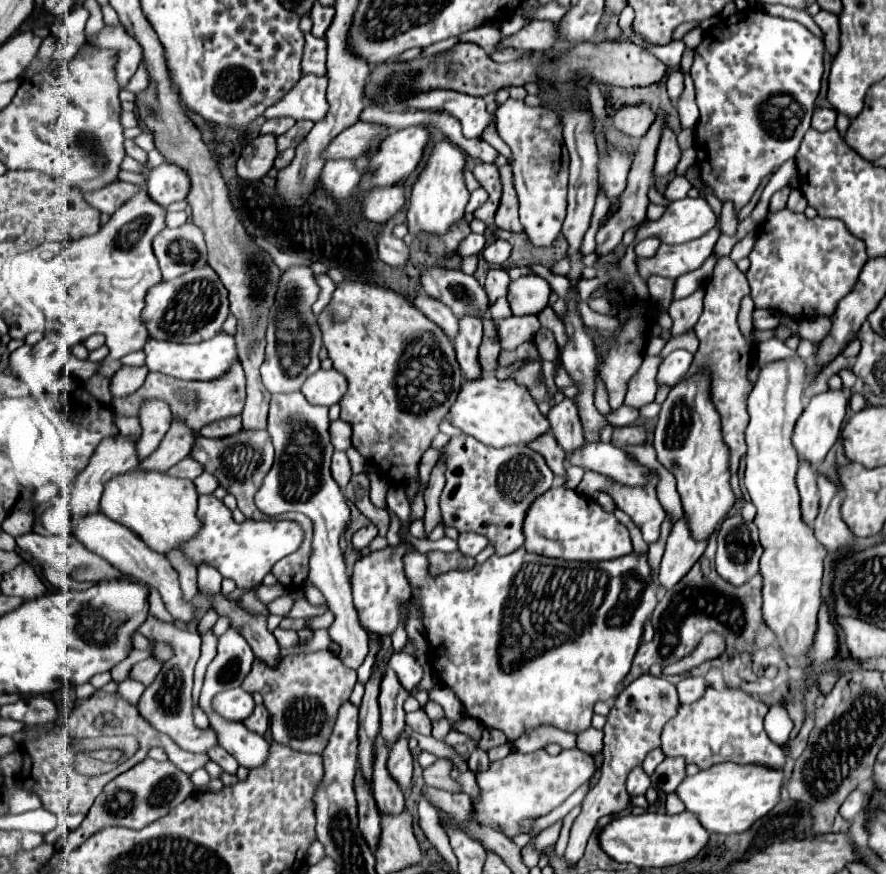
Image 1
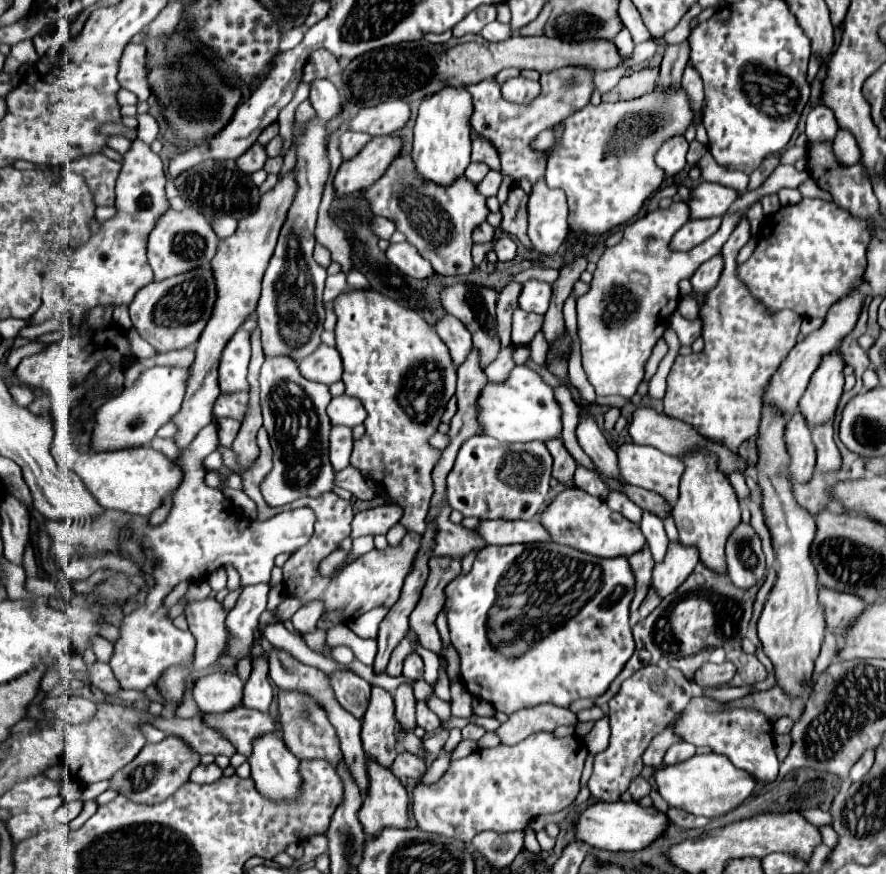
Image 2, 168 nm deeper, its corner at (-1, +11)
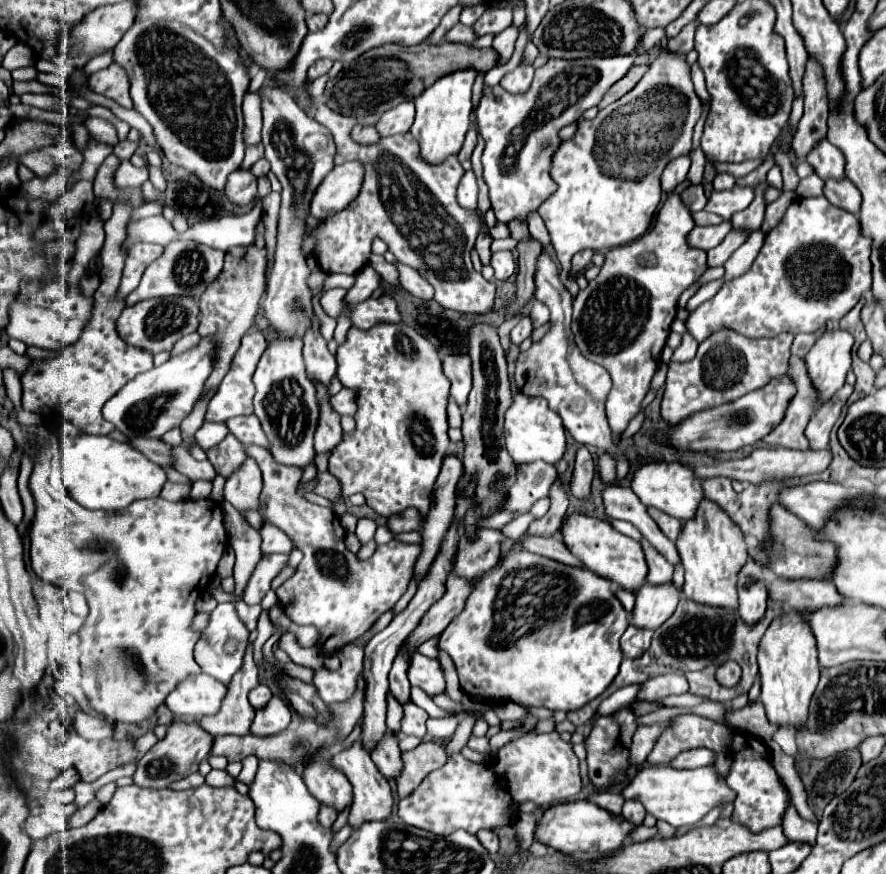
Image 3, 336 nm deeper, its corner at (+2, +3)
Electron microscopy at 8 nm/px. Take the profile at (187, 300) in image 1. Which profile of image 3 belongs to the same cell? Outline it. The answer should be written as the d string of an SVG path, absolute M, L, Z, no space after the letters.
M160 297L140 301L132 307L124 307L116 321L116 329L128 345L156 355L162 351L170 351L178 339L194 333L198 329L198 323L198 301L194 297Z

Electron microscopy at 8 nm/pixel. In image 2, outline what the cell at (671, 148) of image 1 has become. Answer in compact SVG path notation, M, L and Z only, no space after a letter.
M673 137L671 141L663 143L663 147L655 157L655 163L665 171L667 177L673 177L679 171L683 171L683 167L687 165L685 161L687 149L689 149L689 143L685 141L685 137Z

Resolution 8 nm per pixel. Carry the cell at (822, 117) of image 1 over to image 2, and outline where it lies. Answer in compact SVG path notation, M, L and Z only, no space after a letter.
M817 105L807 117L805 135L809 143L827 143L827 141L833 141L835 129L839 129L839 125L831 109L827 109L825 105Z

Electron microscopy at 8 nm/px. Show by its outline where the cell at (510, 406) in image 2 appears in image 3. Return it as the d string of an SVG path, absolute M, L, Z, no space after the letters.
M520 391L512 395L512 405L508 407L504 421L504 435L506 449L516 463L532 463L538 459L558 463L566 449L566 431L558 413L548 409L548 401L544 401L544 397L528 397Z

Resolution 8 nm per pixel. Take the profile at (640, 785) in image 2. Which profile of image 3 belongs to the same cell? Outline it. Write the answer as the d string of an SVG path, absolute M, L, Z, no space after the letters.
M626 801L624 807L622 807L622 817L628 819L630 823L642 825L644 815L646 815L646 809L644 809L644 805L640 801Z

